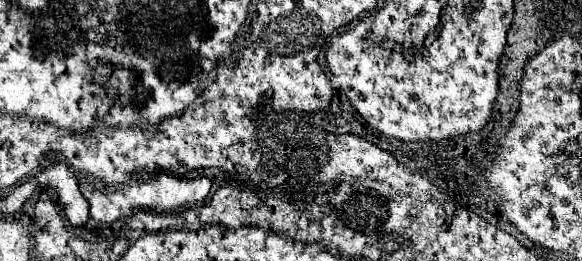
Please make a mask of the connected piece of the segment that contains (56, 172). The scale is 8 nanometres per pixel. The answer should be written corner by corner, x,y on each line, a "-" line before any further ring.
55,164
53,168
37,176
39,186
57,192
57,202
71,226
85,226
89,220
89,204
79,192
77,180
67,164

